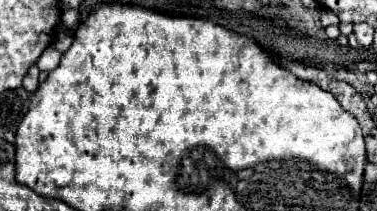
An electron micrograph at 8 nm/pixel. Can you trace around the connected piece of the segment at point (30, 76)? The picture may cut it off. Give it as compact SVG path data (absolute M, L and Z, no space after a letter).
M32 65L32 67L28 69L28 73L26 73L26 77L24 77L24 83L22 83L22 87L26 87L28 93L36 91L36 87L38 87L38 73L40 73L38 65Z

